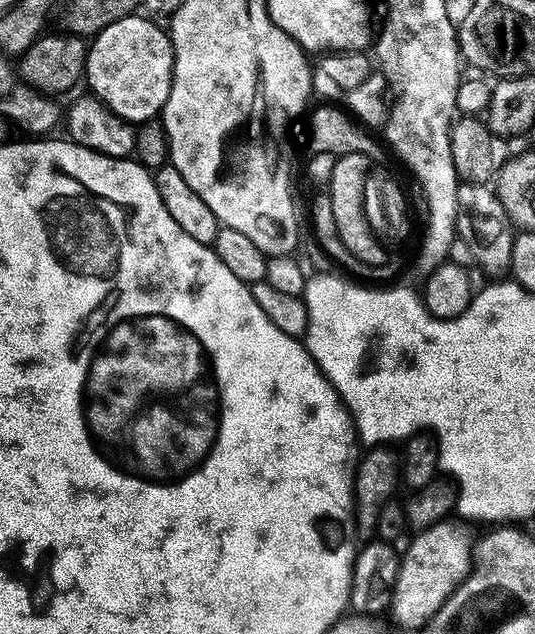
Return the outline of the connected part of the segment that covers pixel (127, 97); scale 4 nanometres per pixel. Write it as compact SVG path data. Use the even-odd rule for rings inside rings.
M137 16L119 19L92 38L83 74L92 96L130 123L152 122L165 108L173 82L173 42L168 32L148 16Z

